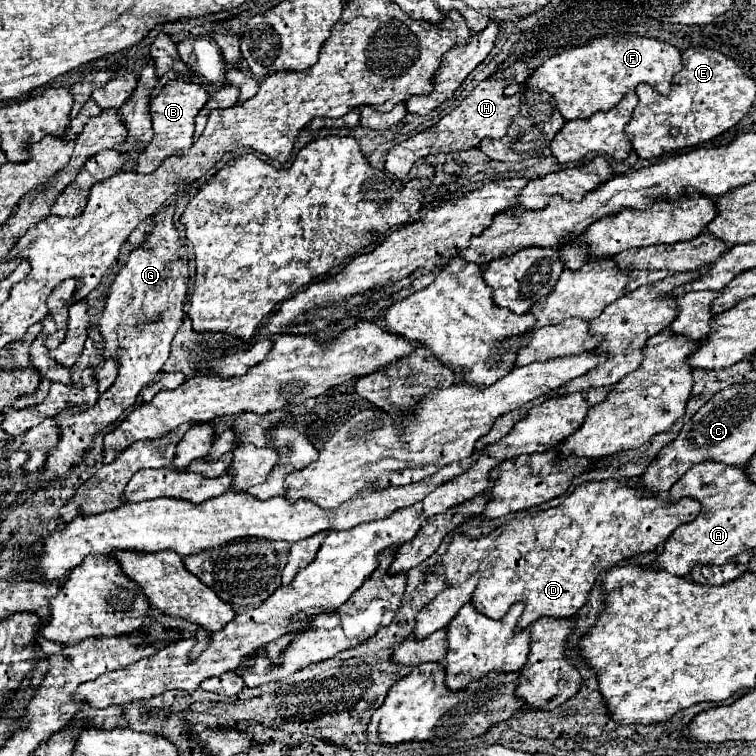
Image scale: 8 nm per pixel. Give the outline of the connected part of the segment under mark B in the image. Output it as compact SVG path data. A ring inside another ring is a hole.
M170 80L156 98L152 98L150 114L152 114L152 128L154 138L148 144L148 148L138 156L138 172L150 174L160 164L162 158L168 156L182 156L192 146L192 134L194 134L194 118L204 108L204 104L210 100L210 94L206 86L198 86L184 80Z

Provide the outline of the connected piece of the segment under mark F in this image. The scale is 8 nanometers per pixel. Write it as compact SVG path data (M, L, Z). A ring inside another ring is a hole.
M598 38L586 46L548 58L532 72L530 82L526 84L554 96L560 114L566 120L576 120L614 108L628 90L634 90L642 82L668 94L672 78L680 72L680 66L680 52L672 44L652 38Z

